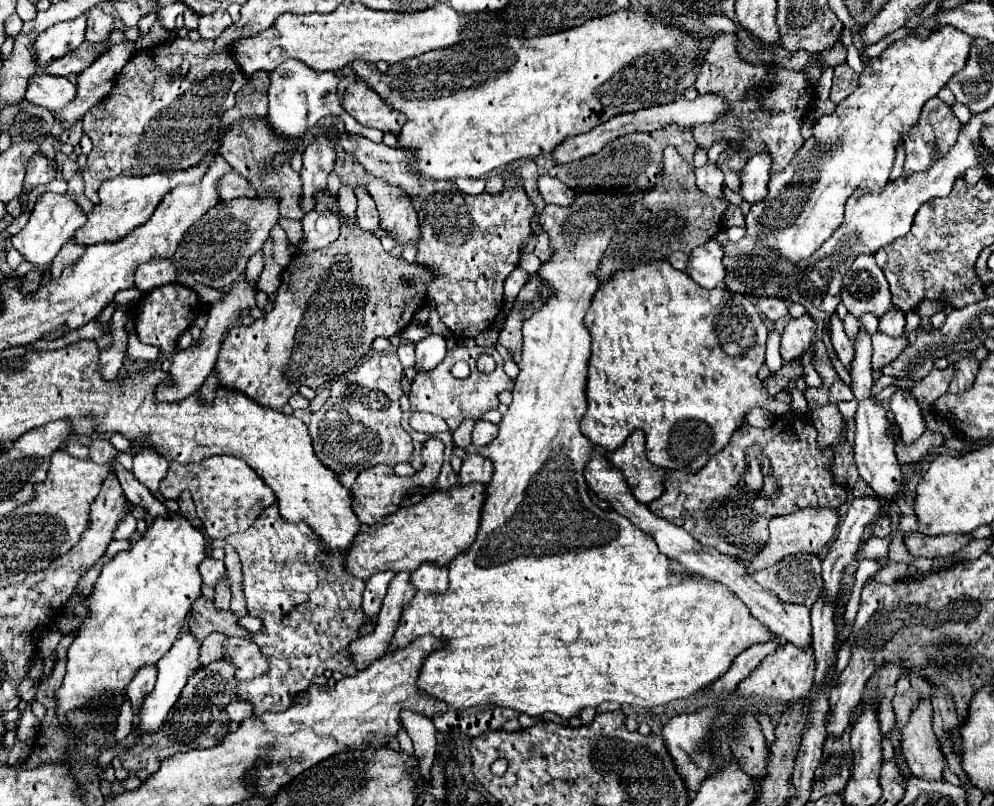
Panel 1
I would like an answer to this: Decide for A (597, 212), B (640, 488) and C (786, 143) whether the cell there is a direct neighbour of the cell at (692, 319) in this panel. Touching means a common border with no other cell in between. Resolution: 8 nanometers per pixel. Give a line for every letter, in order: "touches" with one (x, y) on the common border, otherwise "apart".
A: touches (586, 371)
B: touches (644, 449)
C: apart

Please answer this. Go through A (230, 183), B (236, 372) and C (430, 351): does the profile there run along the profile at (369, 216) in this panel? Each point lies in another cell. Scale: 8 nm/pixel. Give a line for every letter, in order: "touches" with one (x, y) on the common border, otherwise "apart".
A: apart
B: touches (362, 228)
C: apart

